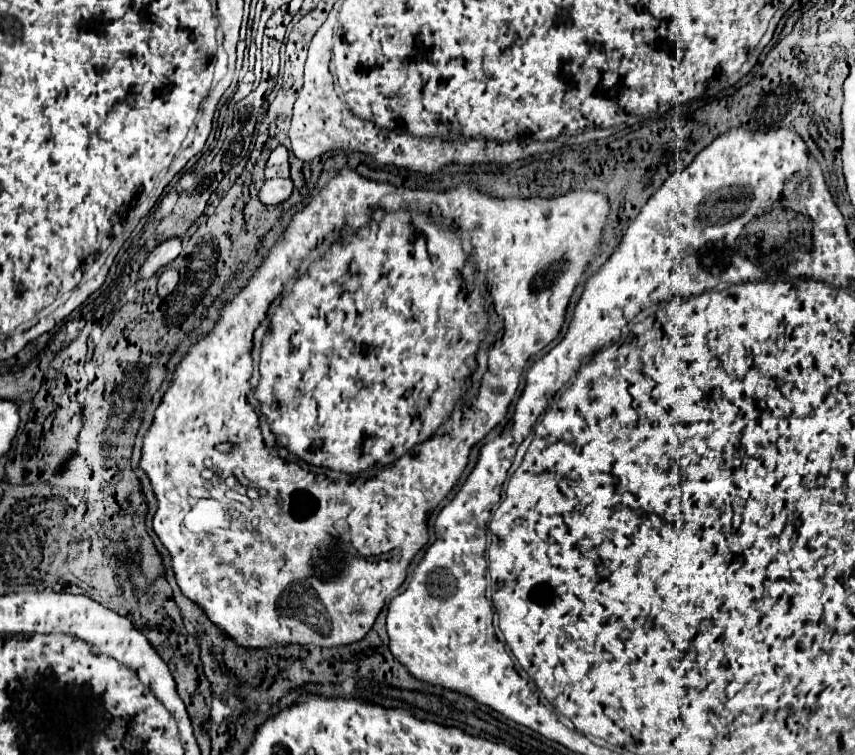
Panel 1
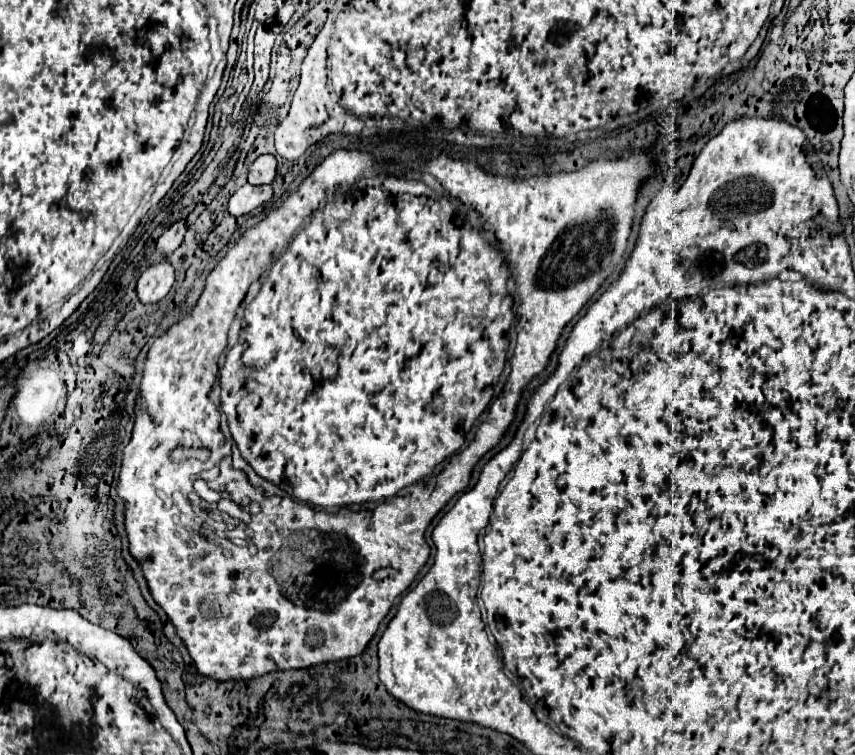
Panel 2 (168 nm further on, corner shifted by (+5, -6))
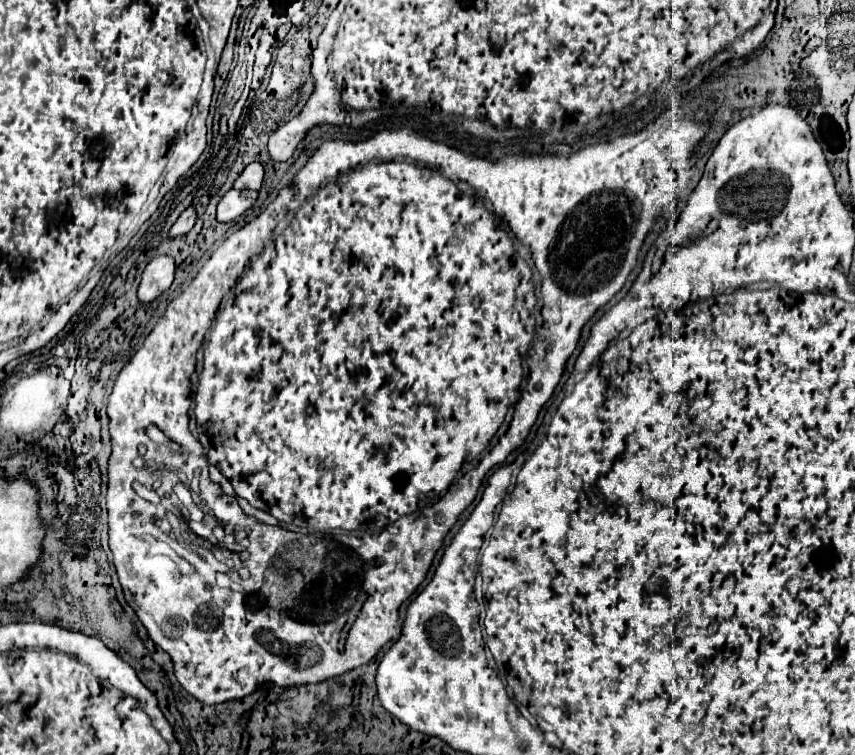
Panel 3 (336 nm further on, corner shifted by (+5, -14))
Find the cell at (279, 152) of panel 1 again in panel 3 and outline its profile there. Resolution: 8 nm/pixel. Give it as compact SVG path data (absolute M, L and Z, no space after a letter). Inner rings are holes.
M252 162L244 168L244 172L238 176L234 188L244 190L244 188L252 188L252 190L260 190L264 182L264 166L260 162Z

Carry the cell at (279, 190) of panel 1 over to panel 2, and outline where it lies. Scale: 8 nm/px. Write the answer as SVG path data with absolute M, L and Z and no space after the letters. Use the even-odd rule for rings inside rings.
M244 184L240 190L236 190L228 200L228 212L232 216L246 216L264 202L272 198L272 186L252 186Z

